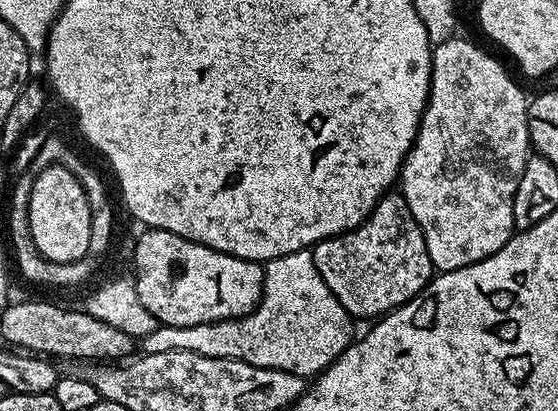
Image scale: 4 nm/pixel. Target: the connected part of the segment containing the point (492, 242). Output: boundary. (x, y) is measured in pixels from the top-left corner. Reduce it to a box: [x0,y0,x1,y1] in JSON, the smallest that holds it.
[397,37,533,272]

